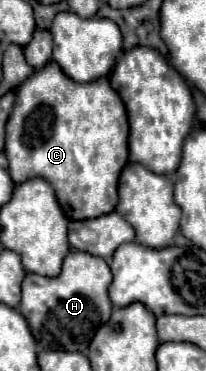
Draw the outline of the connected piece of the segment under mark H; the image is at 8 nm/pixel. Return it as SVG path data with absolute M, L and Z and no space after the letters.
M72 250L64 258L62 272L56 278L26 274L18 310L28 320L40 350L86 352L96 330L108 322L112 314L112 302L108 298L110 282L112 272L106 260L78 250Z

